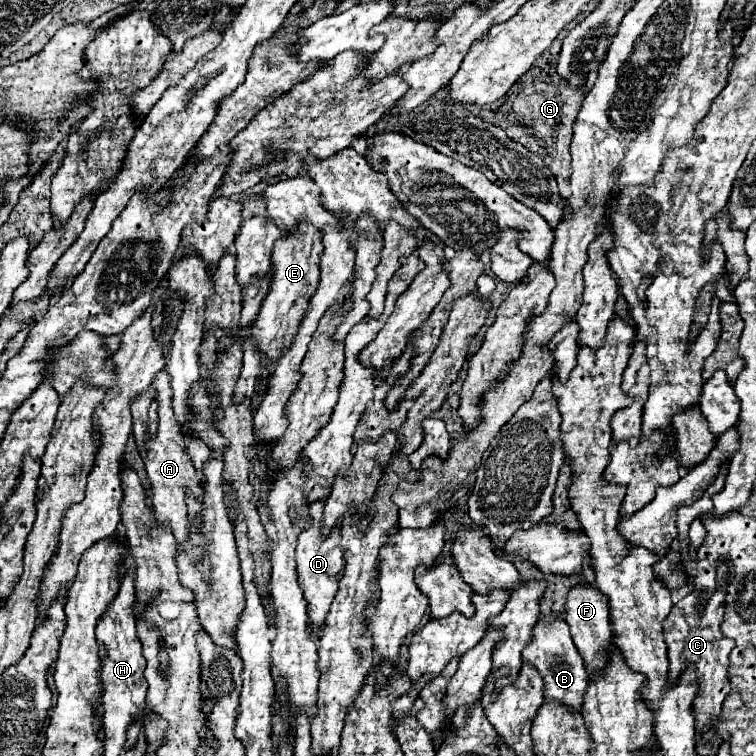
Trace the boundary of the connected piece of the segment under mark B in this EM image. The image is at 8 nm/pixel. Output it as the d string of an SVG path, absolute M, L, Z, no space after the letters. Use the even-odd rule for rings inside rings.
M548 614L536 622L536 626L532 630L532 640L522 650L522 658L538 668L538 672L544 680L544 698L546 700L560 700L574 710L582 708L582 698L588 688L588 672L584 668L584 660L580 656L578 648L572 642L570 628L562 616Z

